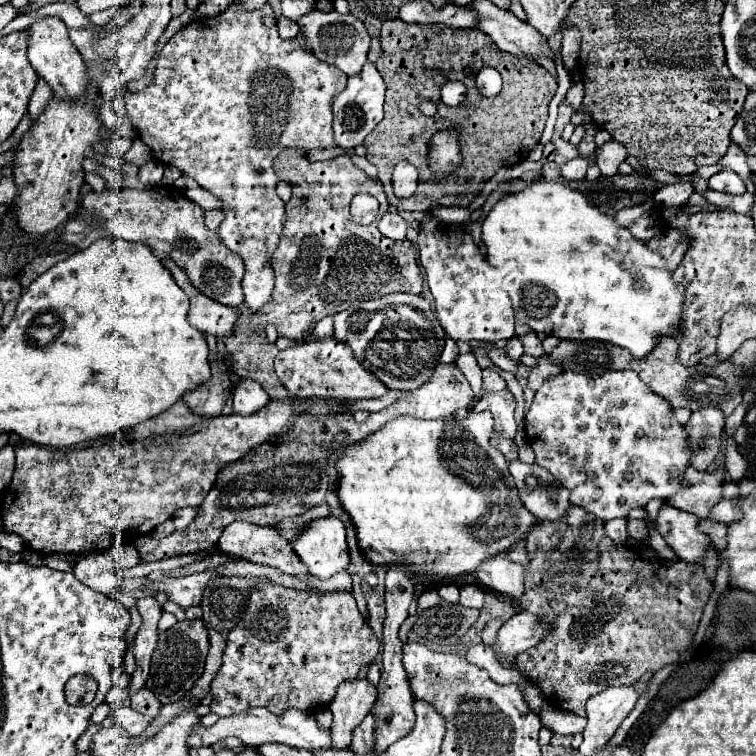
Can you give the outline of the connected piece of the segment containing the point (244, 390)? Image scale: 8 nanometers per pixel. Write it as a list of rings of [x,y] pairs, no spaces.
[[[240,378],[240,384],[236,386],[232,398],[234,398],[234,414],[240,416],[254,414],[254,410],[260,410],[262,406],[266,406],[266,400],[270,400],[264,388],[252,378]]]

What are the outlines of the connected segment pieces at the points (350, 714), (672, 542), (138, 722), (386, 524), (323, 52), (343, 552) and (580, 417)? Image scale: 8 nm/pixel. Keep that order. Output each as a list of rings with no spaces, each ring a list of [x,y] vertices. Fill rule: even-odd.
[[[350,680],[338,688],[330,710],[334,714],[332,722],[332,748],[344,750],[352,742],[354,728],[370,714],[372,704],[376,702],[378,690],[368,680]]]
[[[664,506],[660,508],[654,528],[662,534],[668,546],[676,552],[678,560],[684,560],[686,564],[704,566],[706,548],[712,546],[712,540],[708,534],[698,530],[698,522],[700,518],[690,512]]]
[[[118,708],[118,710],[114,710],[112,712],[112,720],[114,720],[114,724],[118,724],[130,736],[140,734],[152,722],[148,718],[142,718],[140,714],[134,714],[132,708]]]
[[[474,412],[464,420],[456,416],[438,420],[400,416],[358,444],[344,446],[346,436],[338,436],[338,442],[334,442],[334,452],[340,456],[336,462],[340,472],[338,498],[354,522],[358,546],[368,562],[380,566],[406,564],[416,578],[450,578],[472,574],[482,562],[526,540],[538,518],[522,504],[506,458],[490,446],[490,426],[490,414]]]
[[[312,10],[310,14],[306,14],[306,18],[302,18],[302,22],[298,26],[304,34],[306,46],[314,52],[314,56],[318,56],[326,64],[340,68],[346,76],[358,74],[362,70],[362,66],[368,62],[370,36],[368,36],[366,28],[362,26],[362,22],[358,22],[358,18],[354,18],[352,14],[342,16],[336,10],[332,10],[332,12]]]
[[[326,516],[312,520],[302,534],[292,542],[298,558],[308,566],[310,574],[326,580],[336,572],[348,568],[348,548],[346,548],[346,530],[340,518]]]
[[[624,370],[624,372],[604,372],[598,376],[588,376],[588,374],[576,374],[576,372],[560,372],[552,378],[548,378],[540,390],[536,392],[528,412],[526,412],[526,442],[532,446],[534,454],[536,454],[536,464],[546,468],[556,480],[560,480],[560,484],[564,488],[568,488],[570,494],[570,504],[572,506],[580,506],[586,512],[594,514],[600,520],[614,520],[614,518],[628,518],[628,512],[632,508],[644,508],[650,500],[658,498],[658,500],[668,500],[672,498],[680,488],[682,488],[682,478],[684,478],[684,470],[690,466],[690,458],[692,458],[692,450],[688,446],[688,432],[684,428],[684,424],[680,424],[674,414],[672,414],[672,406],[668,400],[664,400],[662,396],[658,396],[656,392],[652,392],[640,378],[636,372]]]

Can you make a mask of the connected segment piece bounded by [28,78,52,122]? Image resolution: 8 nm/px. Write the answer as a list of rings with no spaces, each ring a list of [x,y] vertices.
[[[42,78],[38,80],[38,86],[34,88],[34,94],[32,94],[32,100],[30,100],[30,106],[28,106],[28,114],[30,114],[30,122],[34,122],[38,118],[38,114],[42,114],[42,110],[48,106],[50,102],[50,96],[52,90],[46,82],[42,82]]]

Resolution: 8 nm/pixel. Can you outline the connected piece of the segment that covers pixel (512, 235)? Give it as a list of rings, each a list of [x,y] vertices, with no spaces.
[[[534,182],[530,184],[524,192],[518,192],[518,194],[510,194],[510,196],[504,196],[496,202],[496,206],[488,212],[484,224],[482,224],[482,242],[486,246],[486,256],[488,256],[488,262],[496,268],[502,268],[504,264],[512,262],[510,266],[510,272],[508,272],[508,280],[504,282],[506,284],[506,290],[512,298],[512,304],[514,304],[514,312],[516,312],[516,318],[526,324],[532,332],[536,334],[546,334],[546,336],[556,336],[560,340],[578,340],[578,342],[584,342],[584,340],[602,340],[602,342],[610,342],[610,344],[616,344],[616,346],[622,346],[626,350],[630,350],[630,354],[634,358],[646,358],[650,354],[650,350],[656,348],[658,344],[658,338],[664,338],[664,336],[672,336],[676,338],[680,334],[680,328],[682,328],[682,318],[684,318],[684,310],[682,306],[686,304],[686,294],[684,290],[680,290],[674,280],[672,280],[672,272],[666,270],[666,262],[662,258],[662,254],[650,250],[646,246],[646,242],[634,238],[630,234],[628,228],[620,226],[612,216],[600,212],[598,208],[590,206],[586,196],[576,190],[576,188],[570,188],[570,186],[564,186],[564,184],[558,184],[558,182]]]

